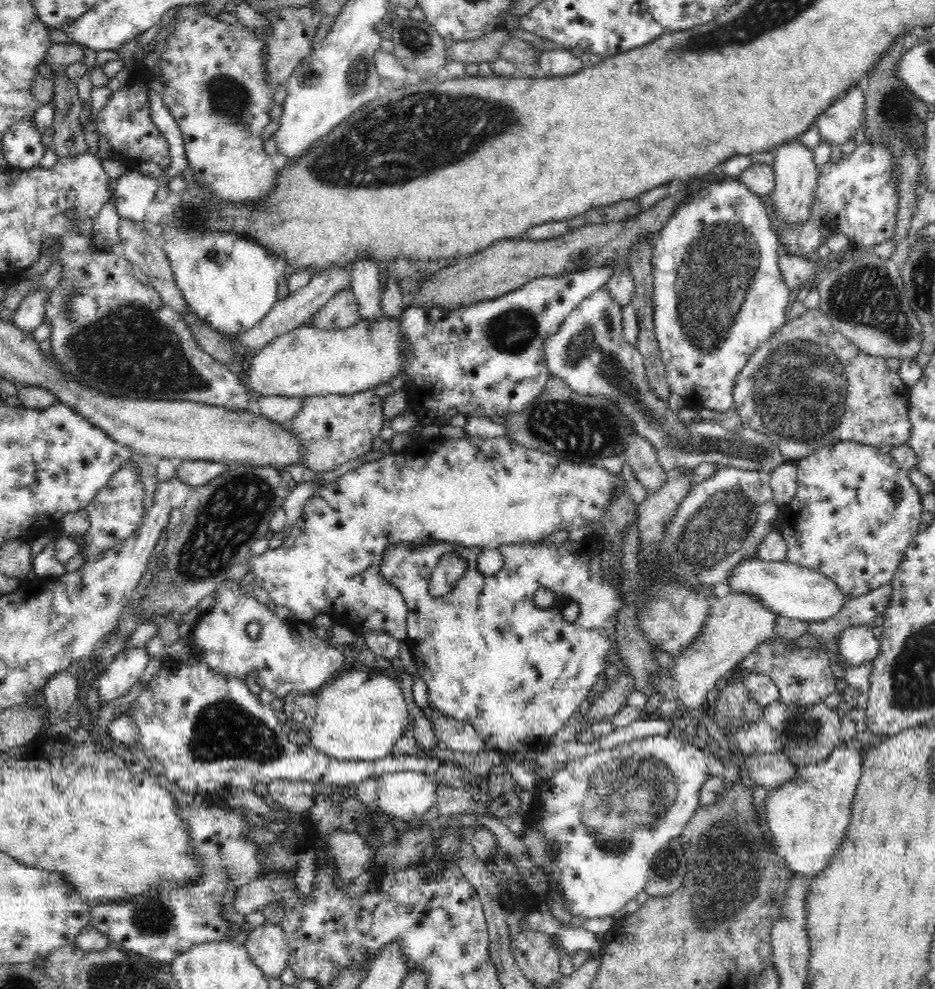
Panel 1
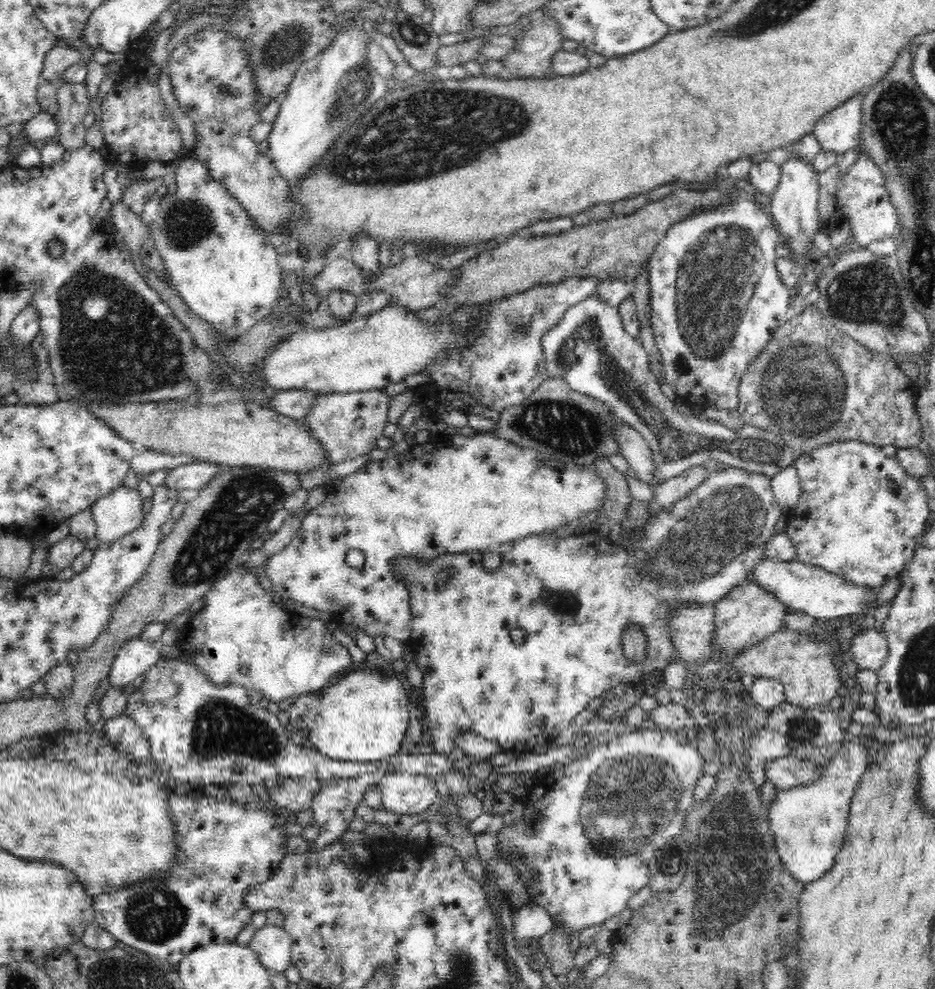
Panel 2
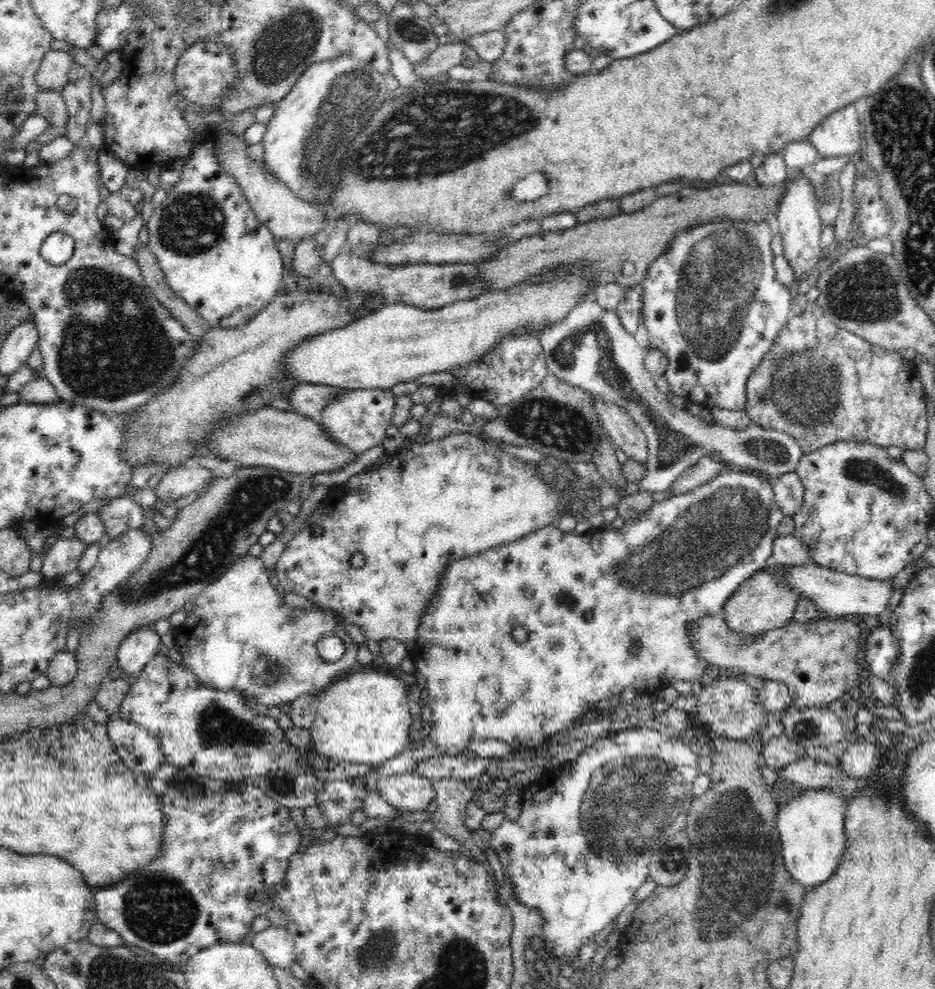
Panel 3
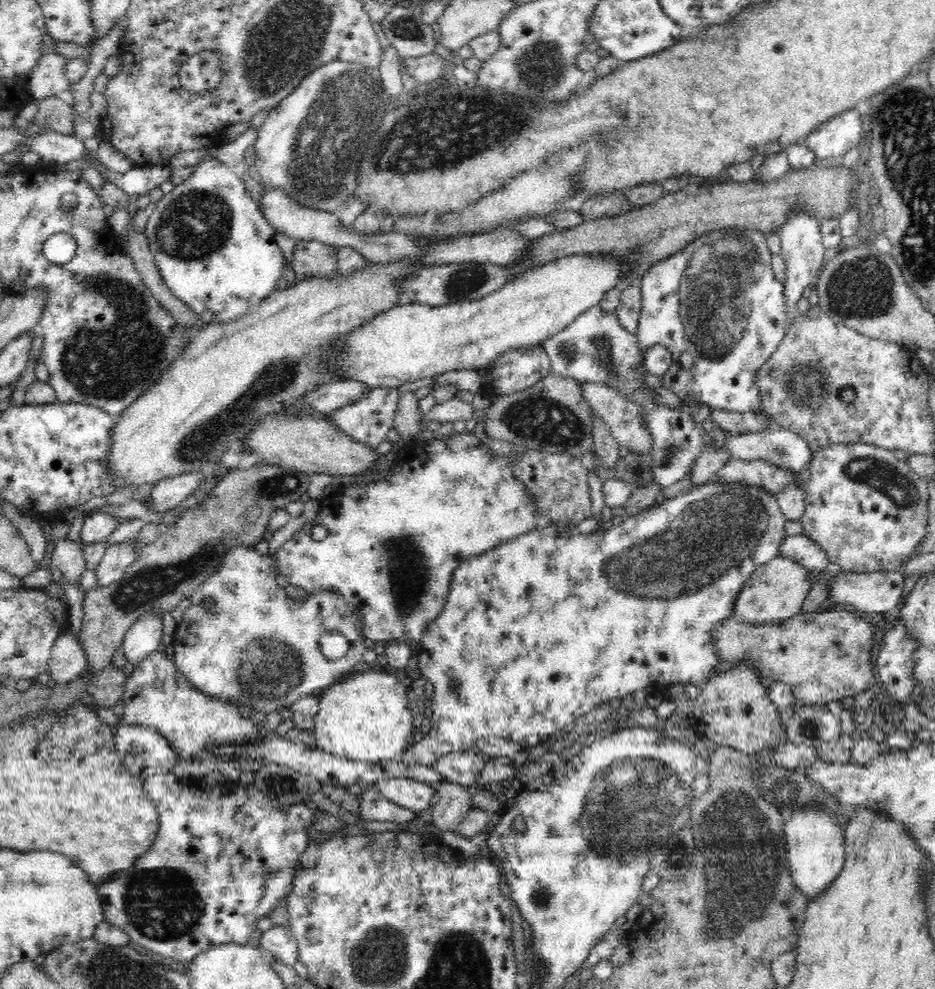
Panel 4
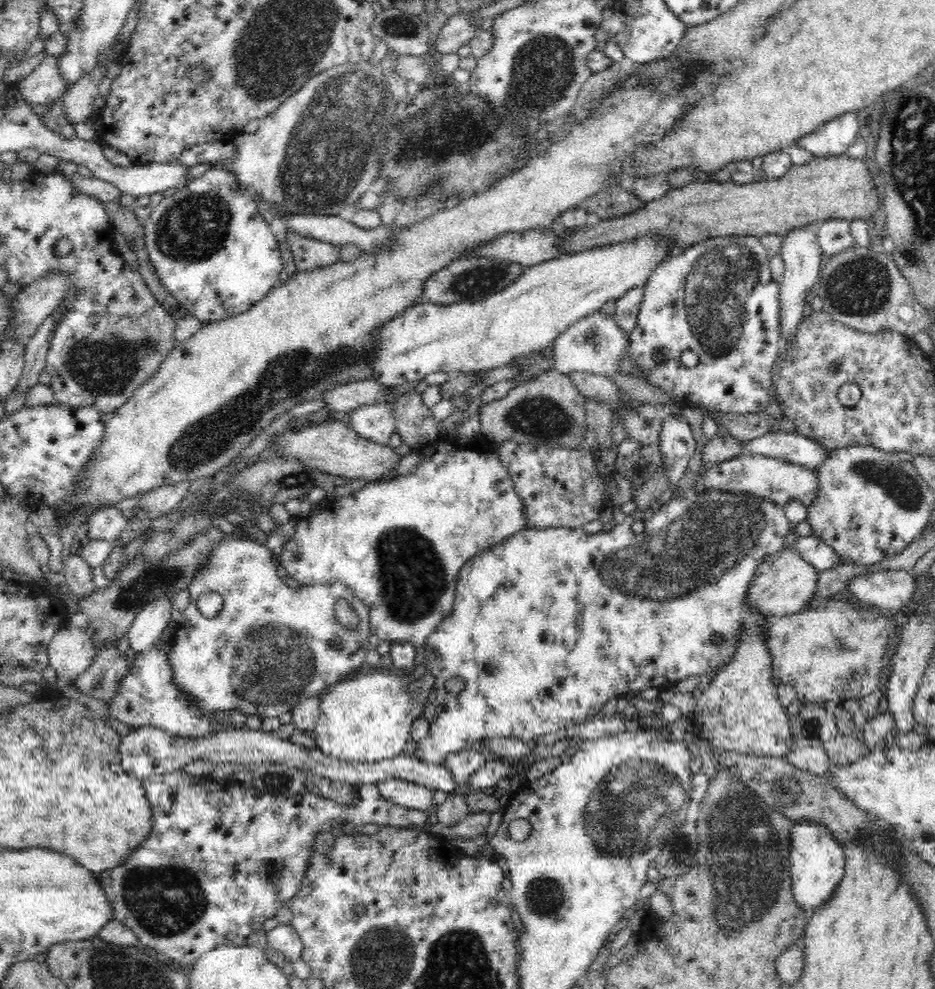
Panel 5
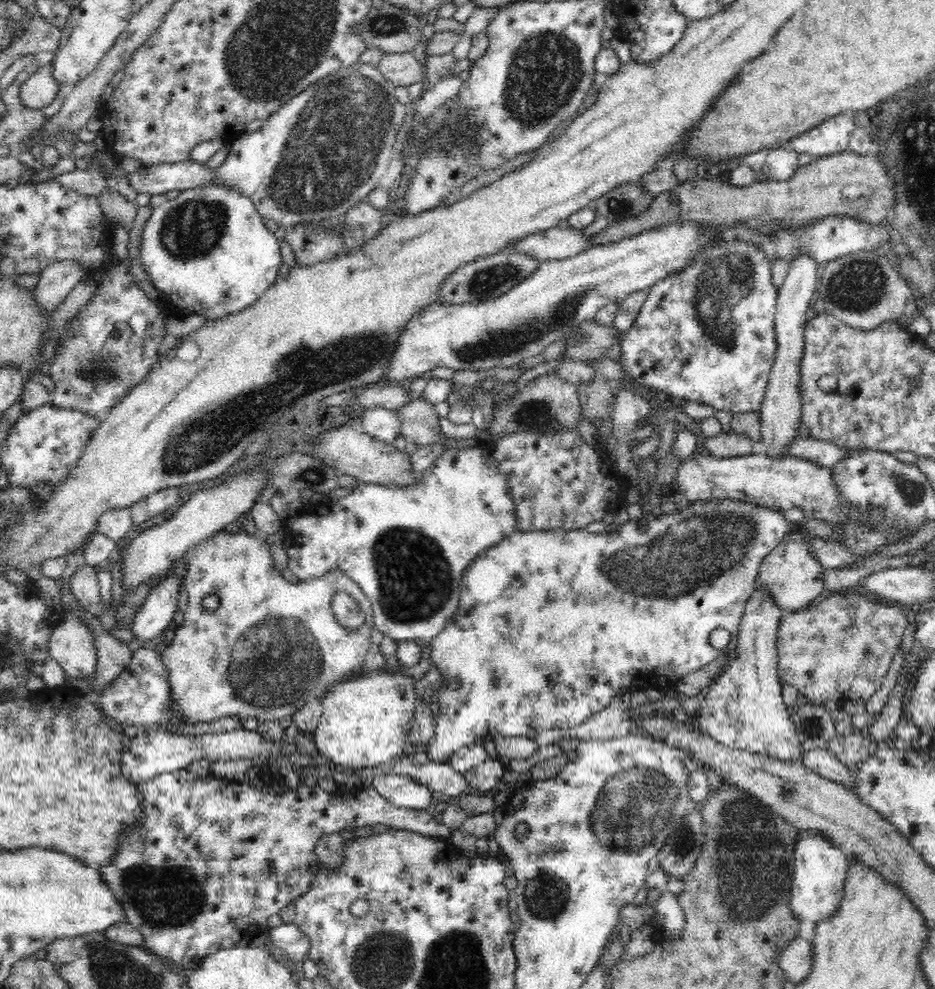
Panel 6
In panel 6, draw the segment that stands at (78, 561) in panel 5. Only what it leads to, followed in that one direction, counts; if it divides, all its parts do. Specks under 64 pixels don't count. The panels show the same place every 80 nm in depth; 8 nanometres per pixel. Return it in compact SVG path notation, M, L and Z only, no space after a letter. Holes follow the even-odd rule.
M86 564L79 568L73 574L69 584L69 589L85 612L90 612L98 619L104 615L102 596L94 567Z

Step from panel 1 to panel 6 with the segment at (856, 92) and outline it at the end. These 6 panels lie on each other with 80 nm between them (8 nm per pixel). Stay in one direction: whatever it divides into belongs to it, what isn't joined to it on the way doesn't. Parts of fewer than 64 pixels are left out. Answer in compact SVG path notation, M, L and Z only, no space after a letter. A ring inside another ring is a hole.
M849 112L838 114L824 120L816 128L794 136L787 146L797 153L805 152L815 158L844 153L854 127L854 118Z

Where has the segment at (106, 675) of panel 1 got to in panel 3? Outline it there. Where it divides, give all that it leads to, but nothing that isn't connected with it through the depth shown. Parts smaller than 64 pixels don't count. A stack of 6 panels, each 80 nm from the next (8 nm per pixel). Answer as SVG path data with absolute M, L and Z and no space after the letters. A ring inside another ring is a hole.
M153 625L136 628L125 636L117 652L118 666L122 670L120 677L136 677L149 660L159 655L159 648L160 635L154 631Z

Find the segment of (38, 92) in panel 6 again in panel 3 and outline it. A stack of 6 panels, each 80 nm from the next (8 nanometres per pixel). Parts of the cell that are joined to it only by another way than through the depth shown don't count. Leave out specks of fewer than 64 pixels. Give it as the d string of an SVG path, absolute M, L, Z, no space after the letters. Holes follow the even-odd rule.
M49 50L42 59L36 74L36 85L40 91L62 92L70 83L68 72L72 66L72 55L68 51Z

